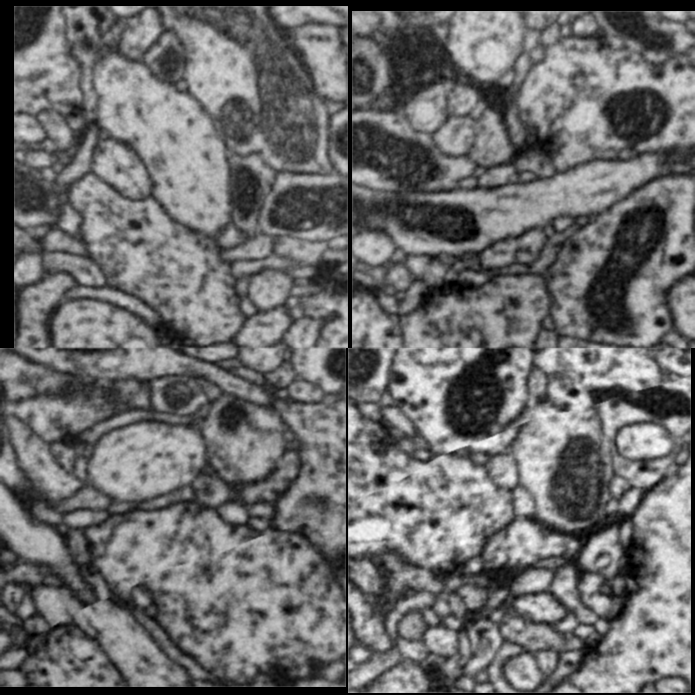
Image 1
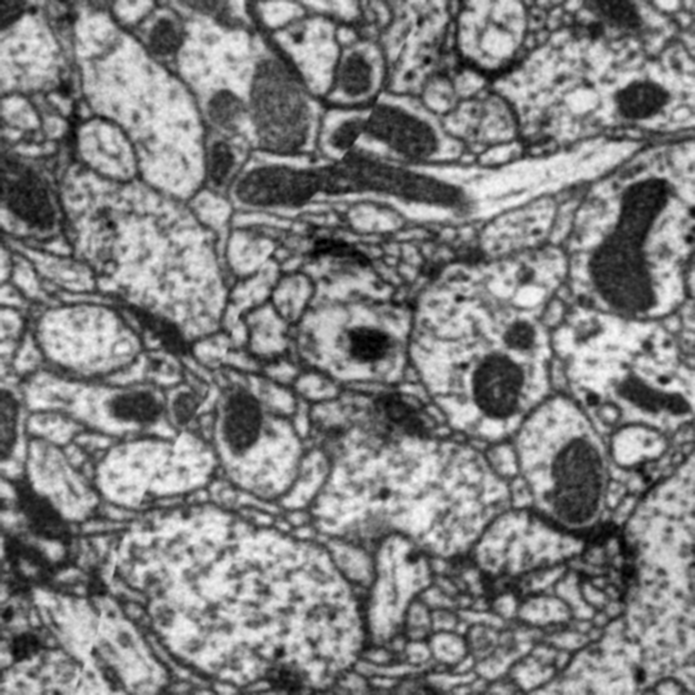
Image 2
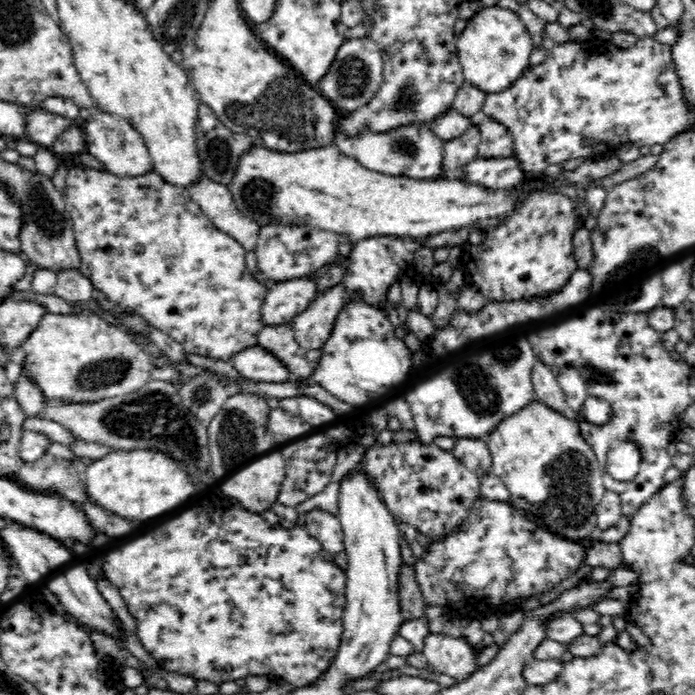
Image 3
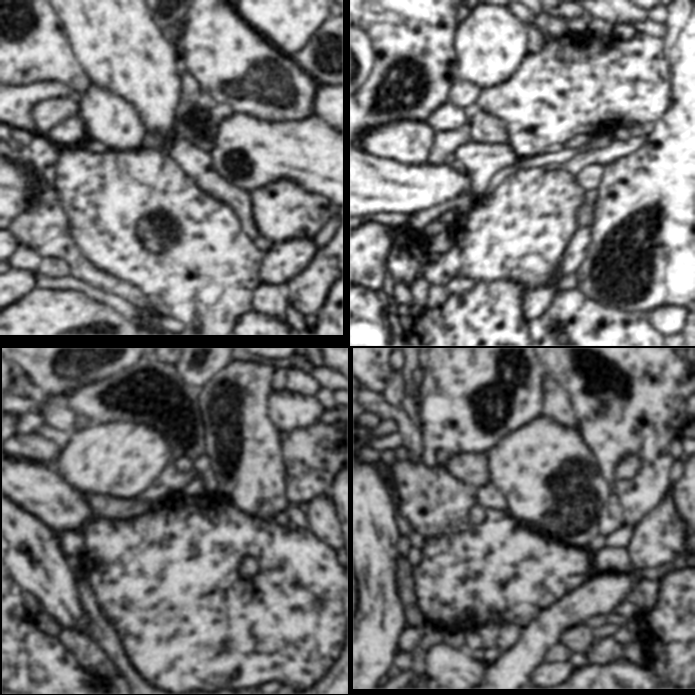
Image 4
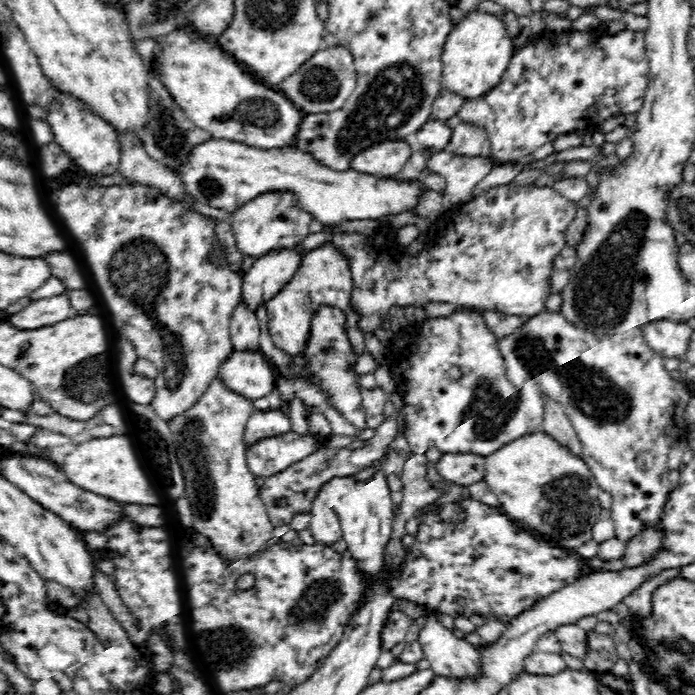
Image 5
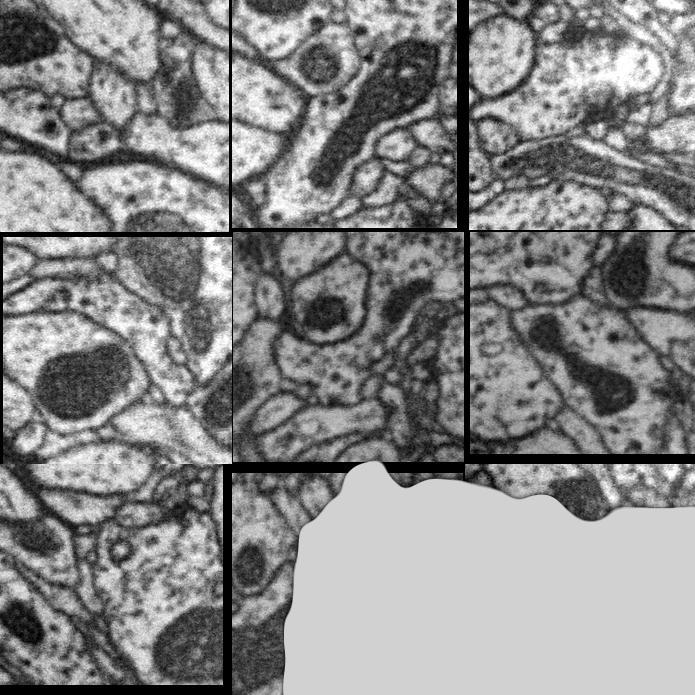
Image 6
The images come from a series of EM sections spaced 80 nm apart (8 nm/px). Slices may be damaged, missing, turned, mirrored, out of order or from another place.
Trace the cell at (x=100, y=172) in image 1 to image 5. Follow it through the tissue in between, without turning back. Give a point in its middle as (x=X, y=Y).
(x=93, y=145)

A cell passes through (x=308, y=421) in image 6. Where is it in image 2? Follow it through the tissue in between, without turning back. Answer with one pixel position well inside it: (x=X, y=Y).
(x=281, y=400)

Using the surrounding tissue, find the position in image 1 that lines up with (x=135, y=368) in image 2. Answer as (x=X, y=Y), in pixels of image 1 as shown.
(x=126, y=356)

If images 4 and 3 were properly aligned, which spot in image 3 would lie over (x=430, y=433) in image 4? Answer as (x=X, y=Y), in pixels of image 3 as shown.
(x=424, y=415)

